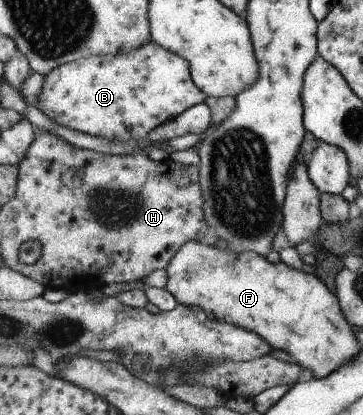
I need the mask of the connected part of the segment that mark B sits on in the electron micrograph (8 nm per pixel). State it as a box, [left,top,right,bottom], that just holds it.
[38,41,206,143]

